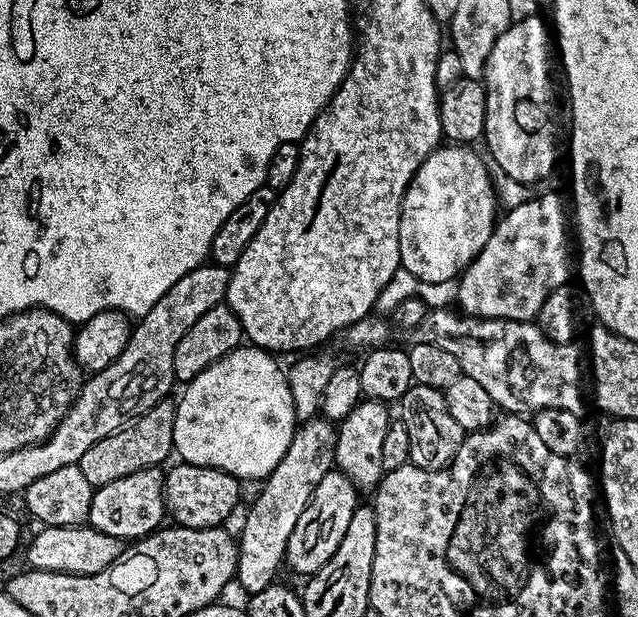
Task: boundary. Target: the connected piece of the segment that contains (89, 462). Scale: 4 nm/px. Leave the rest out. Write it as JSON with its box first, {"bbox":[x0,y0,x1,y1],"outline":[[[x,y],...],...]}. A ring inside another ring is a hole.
{"bbox":[78,399,177,486],"outline":[[[167,399],[156,403],[147,412],[135,417],[130,424],[118,429],[112,435],[100,439],[100,443],[92,443],[84,455],[80,455],[78,466],[84,471],[84,479],[92,486],[116,483],[116,479],[124,479],[136,471],[144,471],[154,466],[161,466],[166,456],[173,454],[173,423],[176,420],[177,407],[173,400]]]}

